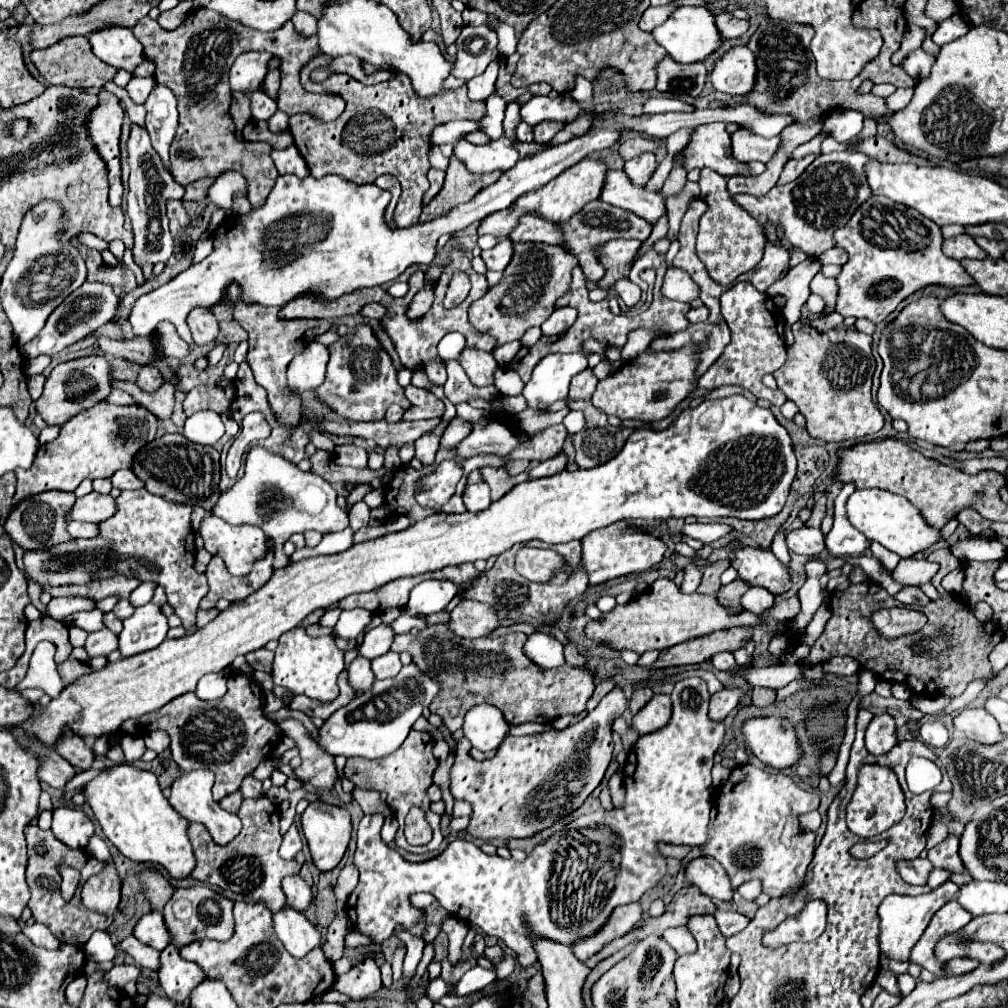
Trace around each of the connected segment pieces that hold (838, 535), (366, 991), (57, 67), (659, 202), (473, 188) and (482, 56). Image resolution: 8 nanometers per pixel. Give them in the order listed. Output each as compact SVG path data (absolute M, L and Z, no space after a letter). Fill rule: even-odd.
M845 483L835 499L835 523L825 535L825 547L829 555L861 555L869 547L869 539L859 533L845 517L845 501L855 491L855 483Z
M367 957L351 967L349 973L335 977L335 985L339 993L359 1001L381 991L381 973L373 957Z
M65 37L63 41L55 43L47 49L31 51L31 61L35 63L41 77L45 77L45 81L49 85L83 87L83 89L97 87L97 89L101 89L107 81L111 81L115 77L115 67L111 67L111 65L99 61L99 57L95 57L87 37Z
M607 171L603 193L599 197L605 203L611 203L621 209L629 209L635 215L655 223L665 213L665 203L659 193L645 191L639 185L631 185L631 179L625 171Z
M451 157L447 167L447 177L443 189L435 195L435 199L423 207L419 223L433 221L435 217L441 217L447 213L447 209L455 209L455 205L461 205L469 201L479 189L495 183L501 177L501 173L489 173L489 175L471 175L461 161Z
M481 25L481 27L463 27L459 39L457 39L457 61L455 61L455 67L453 67L453 75L455 77L461 77L465 81L481 75L485 71L485 67L497 59L497 33L491 31L489 27ZM473 37L483 37L485 39L485 47L481 49L481 53L471 53L467 49L469 41Z

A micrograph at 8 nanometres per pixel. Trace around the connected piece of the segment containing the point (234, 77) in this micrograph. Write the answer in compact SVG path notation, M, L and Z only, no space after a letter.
M241 53L229 71L231 89L243 93L257 91L267 75L269 59L271 53Z

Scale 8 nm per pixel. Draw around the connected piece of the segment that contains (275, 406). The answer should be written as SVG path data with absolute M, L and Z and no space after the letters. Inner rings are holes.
M239 301L235 305L233 317L249 333L249 355L247 355L247 363L251 365L255 381L261 387L265 387L265 391L269 395L269 405L271 405L271 409L275 413L275 419L285 429L295 429L295 425L301 419L301 399L297 399L289 391L285 369L287 369L289 361L297 353L301 353L307 347L307 343L311 343L315 339L315 335L329 331L333 327L333 321L315 321L315 319L307 319L307 321L279 321L279 311L281 309L283 307L279 307L279 309L267 309L263 305Z

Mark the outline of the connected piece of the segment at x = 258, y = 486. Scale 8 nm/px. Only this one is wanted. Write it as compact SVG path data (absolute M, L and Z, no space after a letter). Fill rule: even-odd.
M255 445L247 455L245 475L219 497L211 513L217 517L223 517L231 525L247 523L247 525L261 527L263 533L267 533L267 537L273 537L275 541L273 567L279 569L289 563L281 551L281 545L293 533L305 533L305 531L335 533L335 531L343 531L349 525L347 511L343 511L335 499L337 499L335 489L323 477L309 471L305 473L297 469L293 463L285 461L281 455L269 453L263 447ZM267 497L269 501L265 501ZM287 501L291 503L289 507L285 507Z

